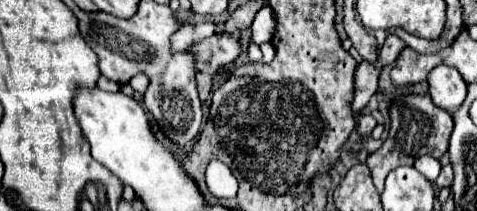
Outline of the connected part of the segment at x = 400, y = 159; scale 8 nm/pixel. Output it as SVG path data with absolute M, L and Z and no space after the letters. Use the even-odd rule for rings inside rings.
M410 94L404 96L400 100L396 100L390 106L390 134L384 140L384 144L368 156L366 164L372 172L372 180L378 192L384 190L384 180L388 176L390 170L398 168L398 166L412 166L414 160L422 154L430 154L434 158L442 158L448 152L448 142L450 142L450 134L452 134L452 116L450 112L434 106L432 98L426 96L418 96L418 94Z

